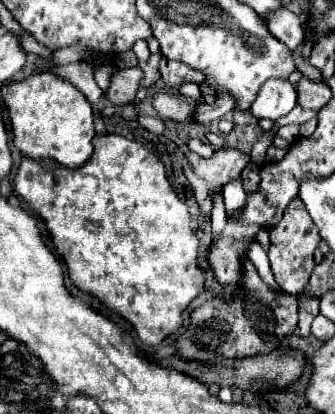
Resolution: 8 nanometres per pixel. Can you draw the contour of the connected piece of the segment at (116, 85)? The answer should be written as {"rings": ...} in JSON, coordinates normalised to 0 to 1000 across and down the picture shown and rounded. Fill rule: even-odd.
{"rings":[[[376,162],[376,167],[346,167],[328,186],[328,210],[310,220],[310,234],[334,254],[382,254],[400,244],[400,229],[412,220],[412,200],[424,191],[424,171],[412,162]]]}

